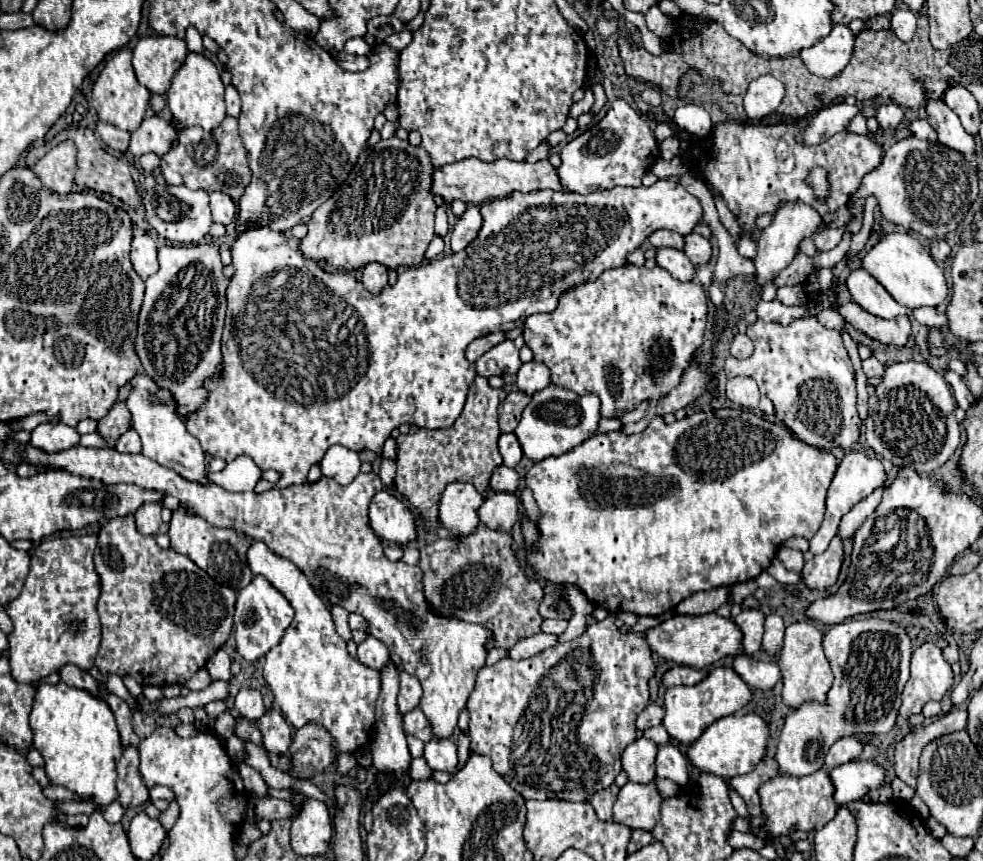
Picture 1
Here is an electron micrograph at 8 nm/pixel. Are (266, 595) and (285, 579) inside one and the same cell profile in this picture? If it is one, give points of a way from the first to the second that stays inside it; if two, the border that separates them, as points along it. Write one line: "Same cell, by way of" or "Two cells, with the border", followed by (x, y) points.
Two cells, with the border (255, 576), (262, 575), (262, 577), (265, 577), (290, 603), (290, 607), (294, 610), (294, 618), (290, 627), (286, 630)

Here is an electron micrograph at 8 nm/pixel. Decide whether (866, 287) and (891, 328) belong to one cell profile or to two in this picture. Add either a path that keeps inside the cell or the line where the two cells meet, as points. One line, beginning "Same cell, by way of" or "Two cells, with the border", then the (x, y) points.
Two cells, with the border (850, 299), (860, 305), (864, 311), (882, 319), (893, 319), (898, 315), (902, 315)

